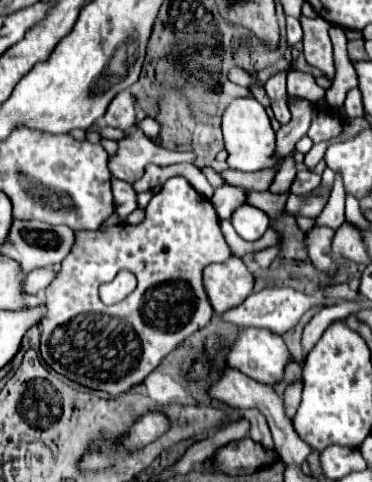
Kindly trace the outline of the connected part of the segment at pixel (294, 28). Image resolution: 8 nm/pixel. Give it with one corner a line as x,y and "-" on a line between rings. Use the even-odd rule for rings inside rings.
286,16
286,32
288,32
288,44
294,46
302,40
302,28
300,28
300,22
298,18
294,16

